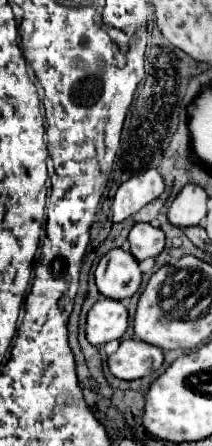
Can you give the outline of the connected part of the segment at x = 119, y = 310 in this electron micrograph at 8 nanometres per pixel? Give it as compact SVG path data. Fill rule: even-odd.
M101 298L87 314L87 340L93 346L101 346L111 340L119 340L129 326L129 312L121 300Z

